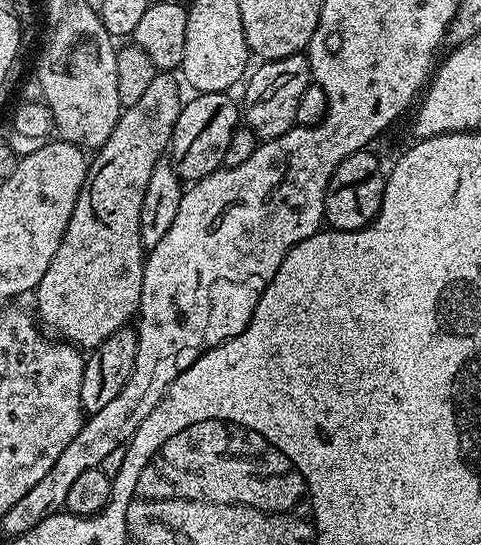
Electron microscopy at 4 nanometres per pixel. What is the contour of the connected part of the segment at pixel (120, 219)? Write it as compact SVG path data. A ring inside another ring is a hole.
M155 73L147 92L140 97L140 101L136 101L136 105L121 112L111 137L89 160L86 180L80 189L76 209L72 209L68 229L60 241L60 249L56 249L56 257L52 257L48 273L44 273L36 289L37 318L41 326L51 336L72 343L79 349L98 347L108 341L112 333L123 330L129 324L126 322L129 319L131 322L138 314L146 264L140 237L140 209L144 203L144 193L148 189L148 180L167 154L170 138L174 136L174 126L182 112L183 88L174 77L170 73Z

